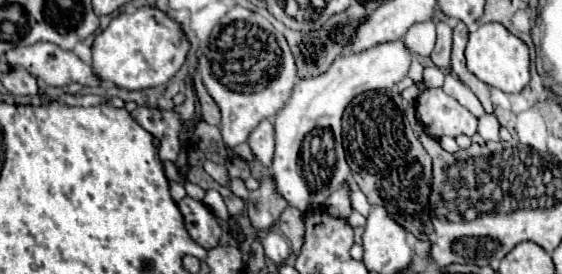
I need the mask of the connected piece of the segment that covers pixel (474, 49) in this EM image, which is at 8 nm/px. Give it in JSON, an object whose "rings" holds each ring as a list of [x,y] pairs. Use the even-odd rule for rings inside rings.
{"rings":[[[482,24],[470,34],[466,46],[466,64],[482,82],[502,92],[522,92],[530,82],[530,52],[524,40],[510,34],[502,24]]]}

